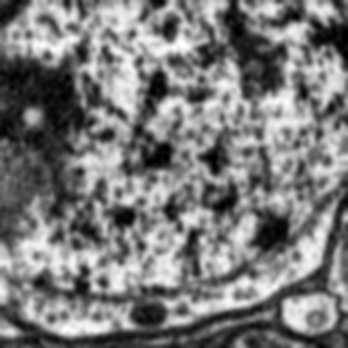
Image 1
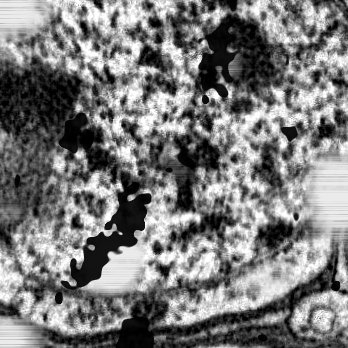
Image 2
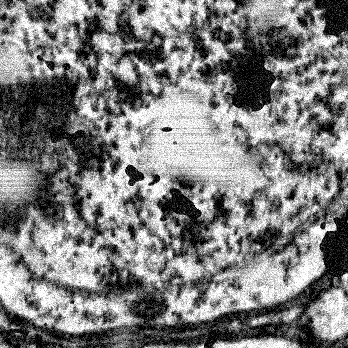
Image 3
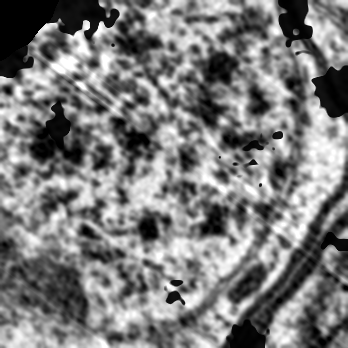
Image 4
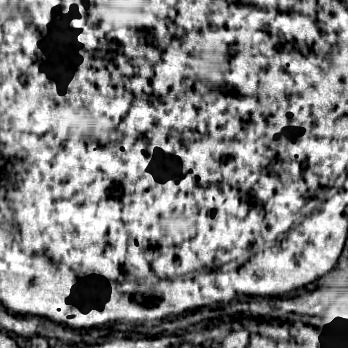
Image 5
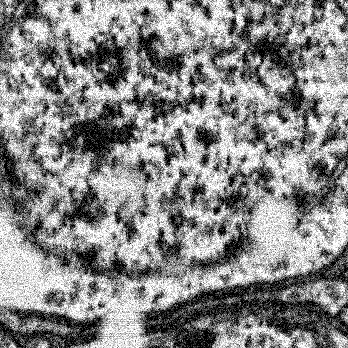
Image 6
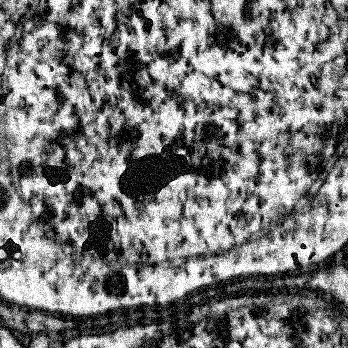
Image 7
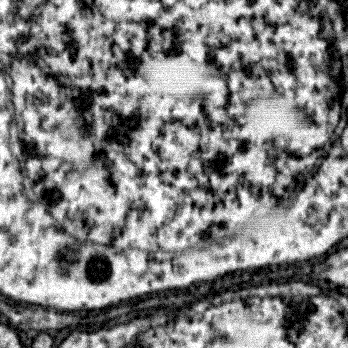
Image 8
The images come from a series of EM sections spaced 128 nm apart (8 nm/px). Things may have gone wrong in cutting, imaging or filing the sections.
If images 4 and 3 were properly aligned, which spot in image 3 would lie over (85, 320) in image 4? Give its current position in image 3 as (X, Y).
(8, 214)

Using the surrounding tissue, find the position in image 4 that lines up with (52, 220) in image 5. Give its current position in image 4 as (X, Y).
(121, 293)

